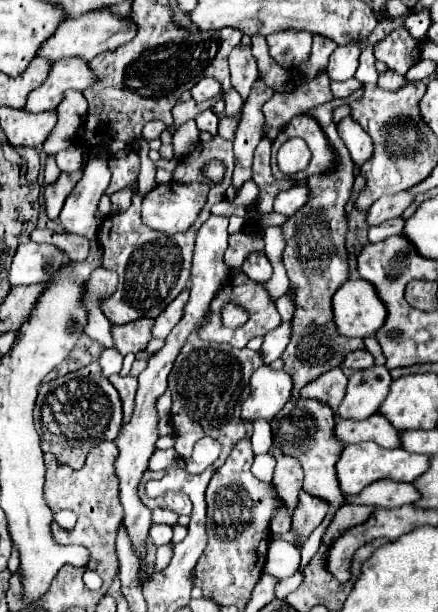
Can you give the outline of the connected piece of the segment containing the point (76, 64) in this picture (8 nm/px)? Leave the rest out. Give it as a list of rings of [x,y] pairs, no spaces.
[[[75,58],[59,60],[51,66],[47,80],[39,88],[29,92],[25,110],[27,112],[55,110],[65,90],[71,90],[71,88],[85,90],[87,86],[91,86],[91,82],[95,82],[95,78],[91,76],[91,70],[87,68],[85,60],[75,60]]]

